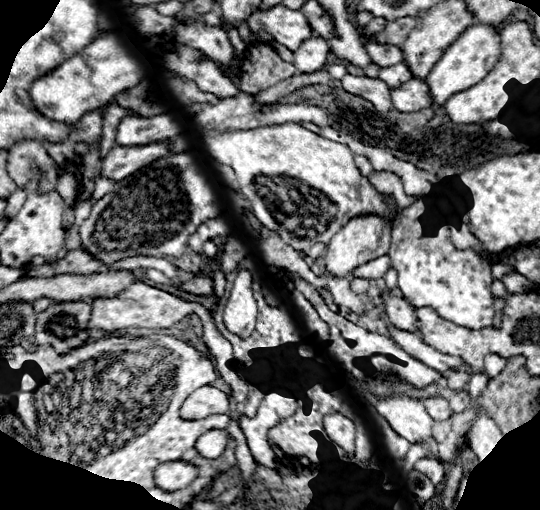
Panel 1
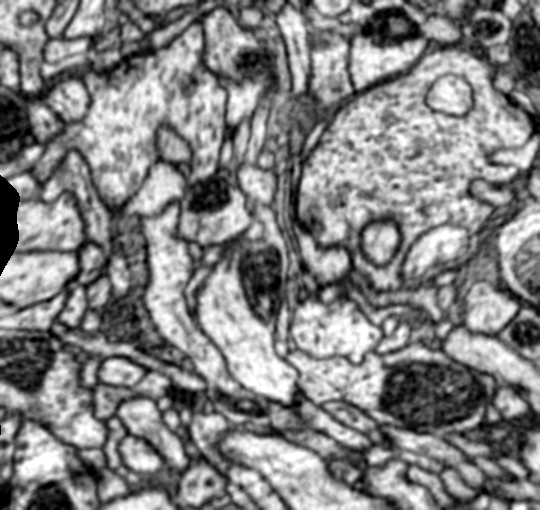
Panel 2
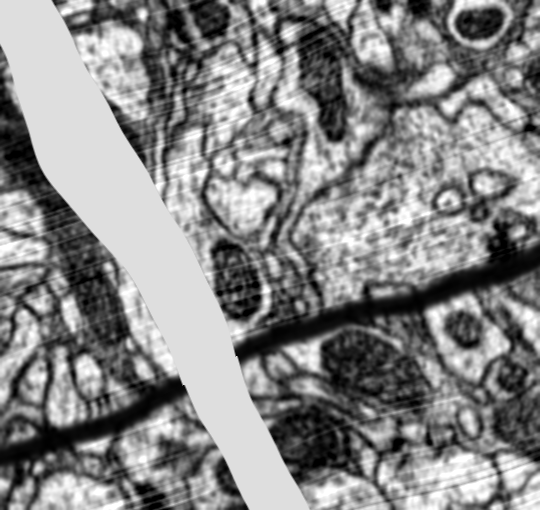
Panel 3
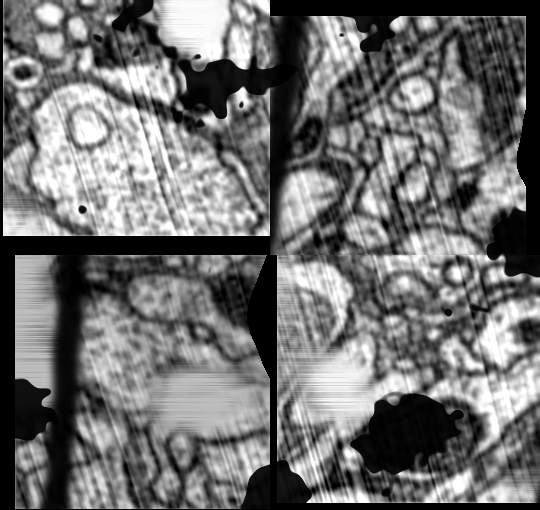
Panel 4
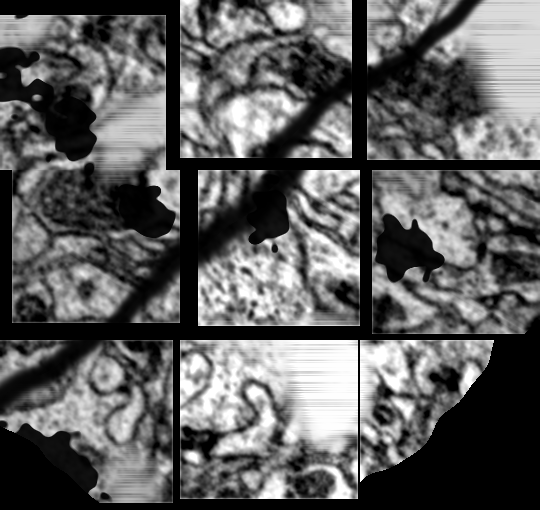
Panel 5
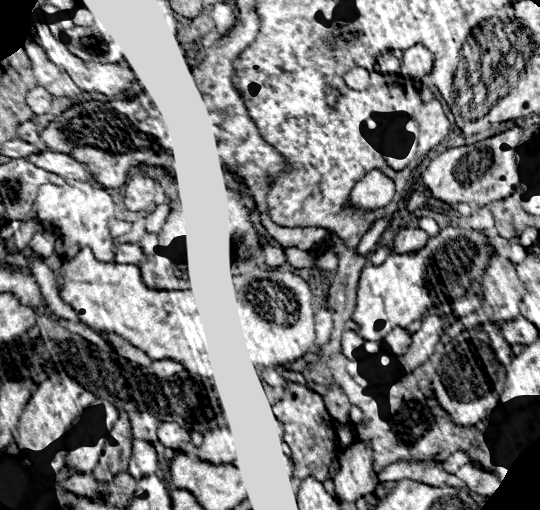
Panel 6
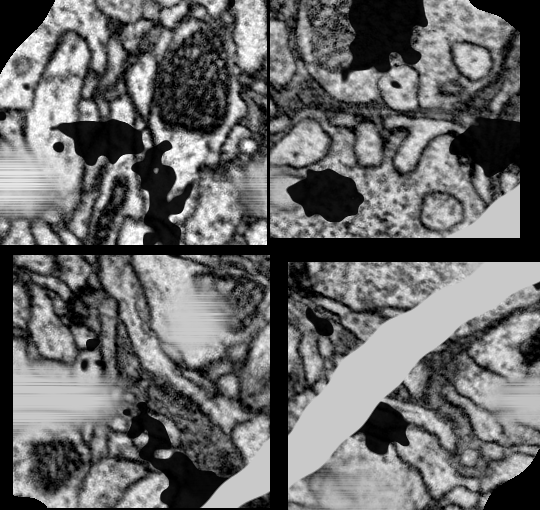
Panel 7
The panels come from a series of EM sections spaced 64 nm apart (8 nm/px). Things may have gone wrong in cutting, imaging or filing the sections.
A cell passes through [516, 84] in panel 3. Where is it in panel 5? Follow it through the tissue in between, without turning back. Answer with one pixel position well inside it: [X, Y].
[250, 478]

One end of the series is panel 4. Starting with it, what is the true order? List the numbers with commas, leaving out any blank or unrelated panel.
4, 2, 7, 1, 5, 3, 6

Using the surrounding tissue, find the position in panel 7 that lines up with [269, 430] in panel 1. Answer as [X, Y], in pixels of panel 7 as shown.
[437, 140]

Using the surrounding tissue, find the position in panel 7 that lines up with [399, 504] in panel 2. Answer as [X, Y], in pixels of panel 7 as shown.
[84, 50]

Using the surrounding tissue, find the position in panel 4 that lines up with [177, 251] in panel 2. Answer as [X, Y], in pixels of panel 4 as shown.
[79, 470]

